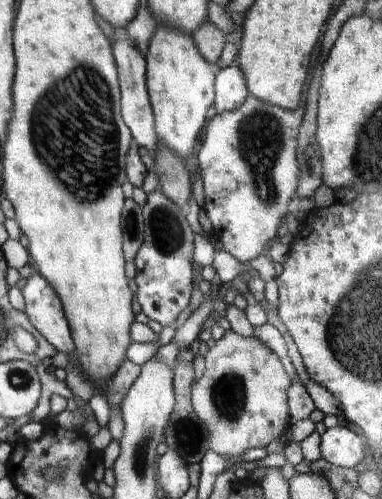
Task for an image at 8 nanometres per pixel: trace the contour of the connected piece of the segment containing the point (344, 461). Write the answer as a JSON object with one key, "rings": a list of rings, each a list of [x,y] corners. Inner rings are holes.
{"rings":[[[340,425],[327,428],[321,435],[320,450],[325,464],[345,469],[354,469],[364,456],[362,440],[352,430]]]}

